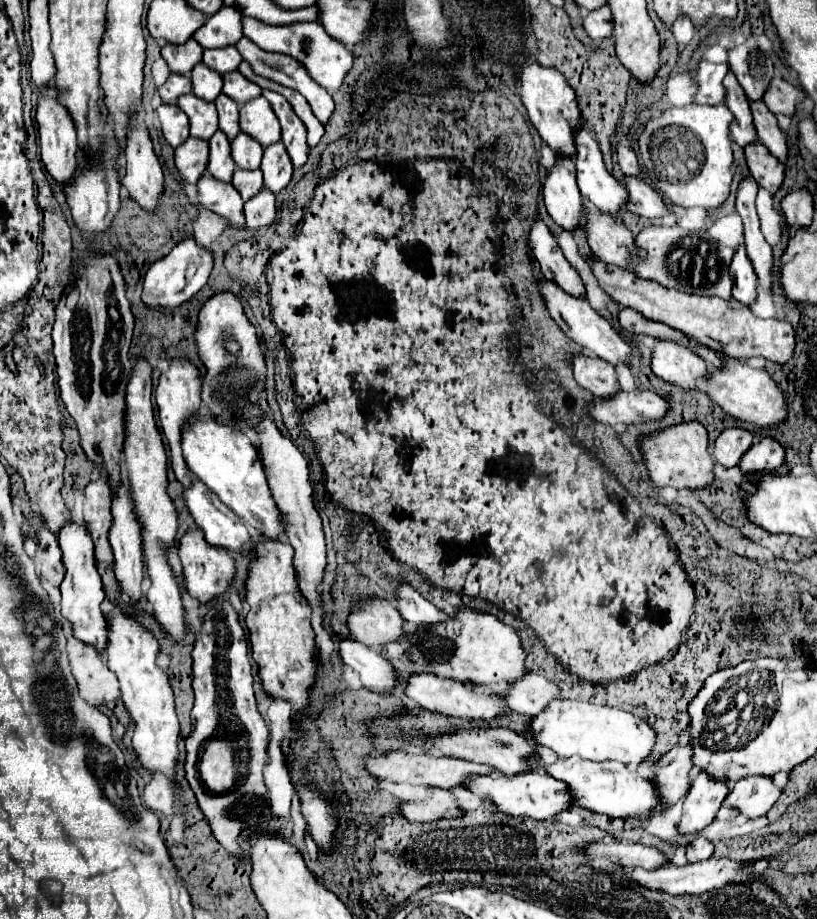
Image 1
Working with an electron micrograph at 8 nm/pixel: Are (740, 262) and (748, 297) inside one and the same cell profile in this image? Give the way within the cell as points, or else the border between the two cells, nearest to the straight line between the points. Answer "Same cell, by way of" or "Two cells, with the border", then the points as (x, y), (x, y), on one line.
Same cell, by way of (744, 284)

